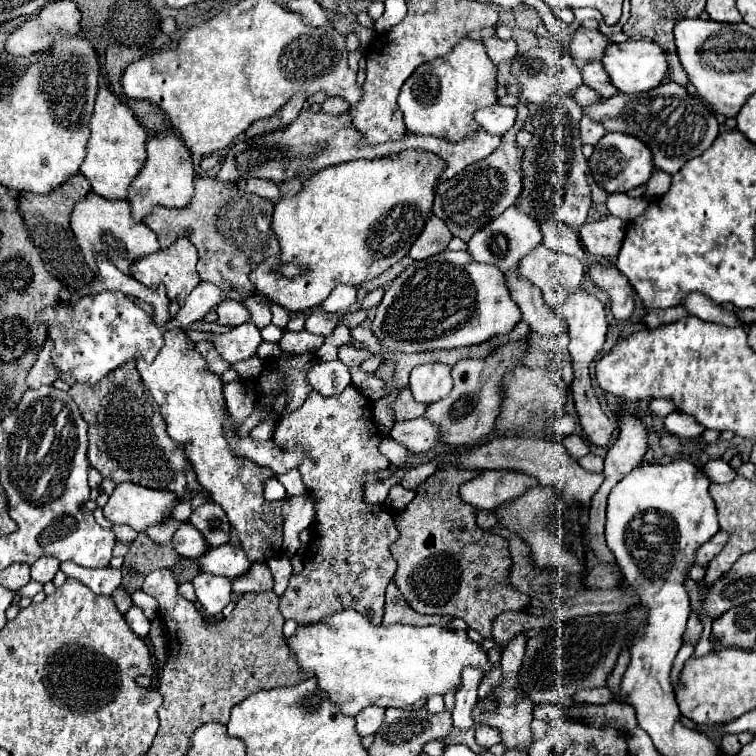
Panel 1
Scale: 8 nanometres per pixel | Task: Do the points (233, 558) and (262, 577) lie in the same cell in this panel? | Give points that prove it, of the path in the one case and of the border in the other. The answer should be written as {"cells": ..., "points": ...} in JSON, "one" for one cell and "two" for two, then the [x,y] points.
{"cells":"two","points":[[231,581],[235,580],[237,577],[244,576],[245,573],[248,573],[253,563]]}

